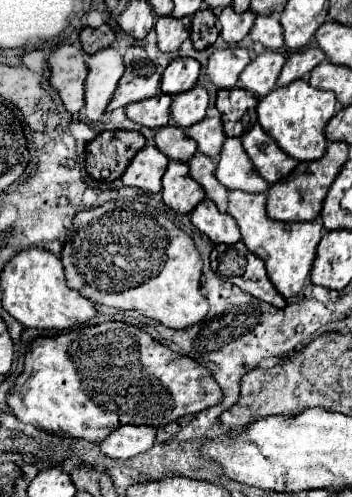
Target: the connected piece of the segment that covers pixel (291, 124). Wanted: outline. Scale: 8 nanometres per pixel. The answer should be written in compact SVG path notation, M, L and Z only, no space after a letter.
M296 80L284 88L274 88L266 98L262 98L256 106L258 124L276 140L276 144L294 160L310 162L318 160L326 152L324 128L328 120L336 112L336 96L332 92L324 92L312 88L304 80Z

